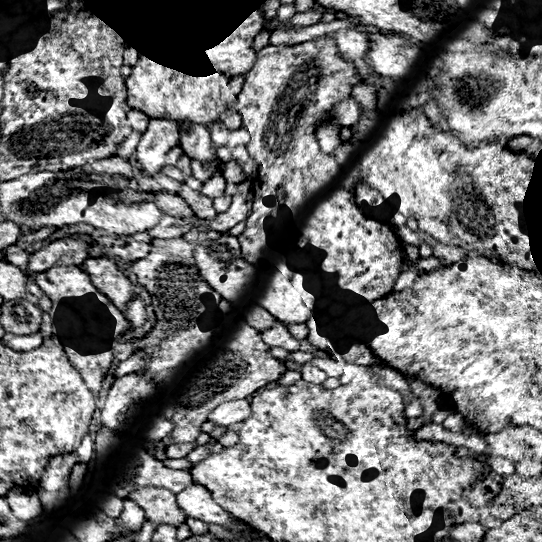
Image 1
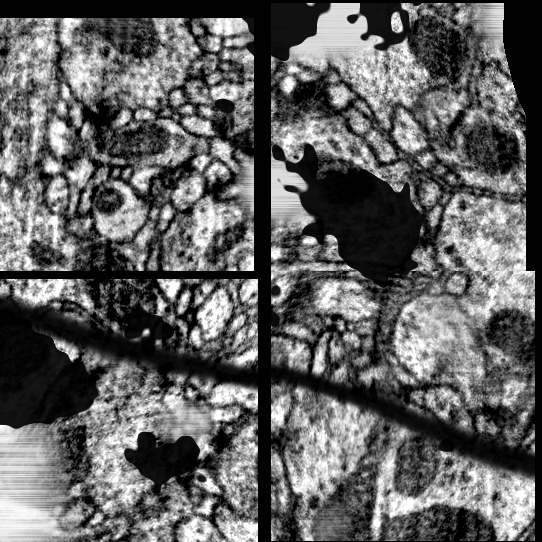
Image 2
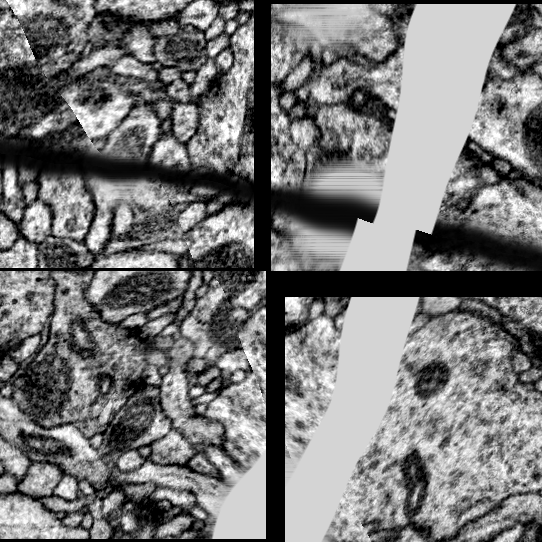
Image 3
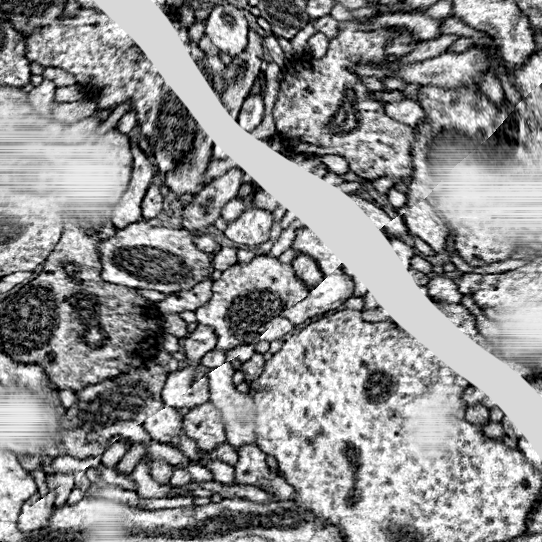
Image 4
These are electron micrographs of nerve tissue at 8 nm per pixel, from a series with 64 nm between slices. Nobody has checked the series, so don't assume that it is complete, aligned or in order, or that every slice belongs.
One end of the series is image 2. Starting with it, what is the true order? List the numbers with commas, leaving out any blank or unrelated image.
2, 4, 3, 1

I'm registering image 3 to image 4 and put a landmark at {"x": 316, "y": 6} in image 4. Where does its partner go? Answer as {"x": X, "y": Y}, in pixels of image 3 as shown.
{"x": 217, "y": 27}

